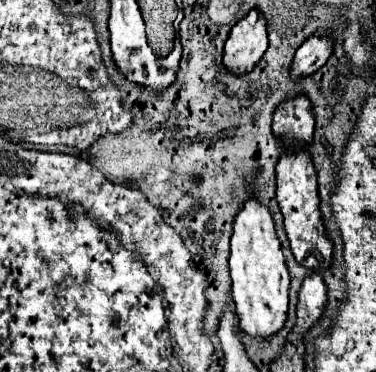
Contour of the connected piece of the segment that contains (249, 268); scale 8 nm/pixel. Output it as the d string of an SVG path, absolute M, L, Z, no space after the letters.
M250 198L234 220L230 274L232 274L232 302L240 318L240 330L252 338L270 340L278 330L284 328L288 318L290 276L274 230L272 214L256 198Z

